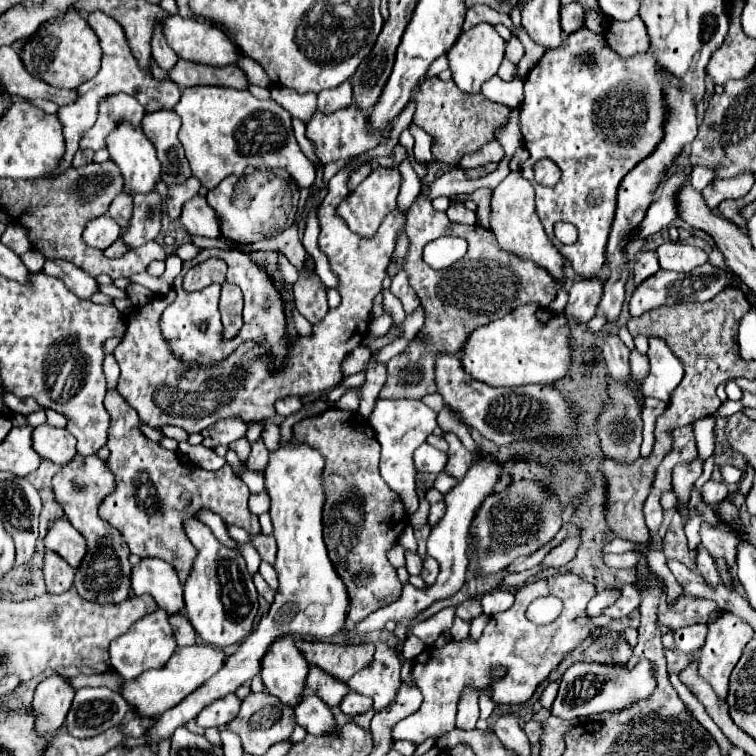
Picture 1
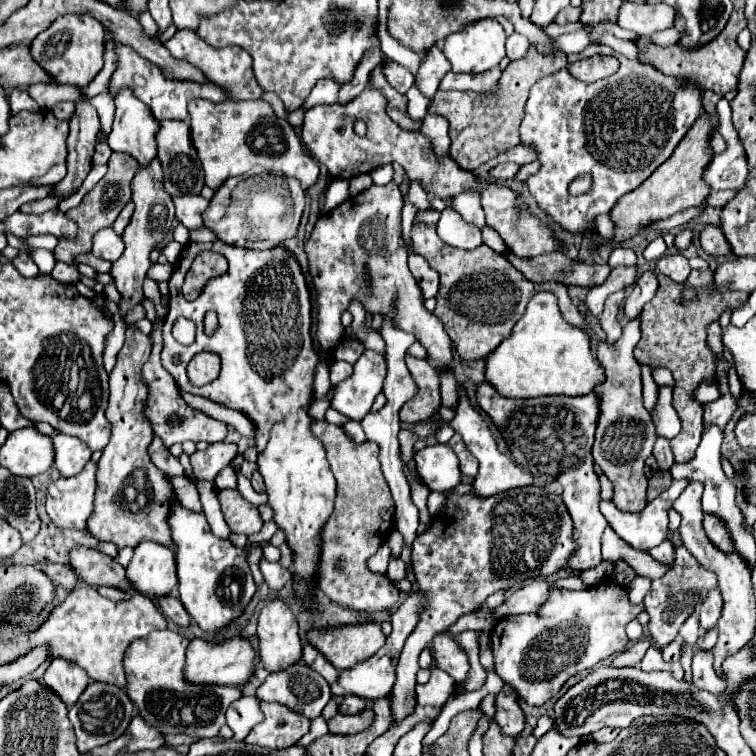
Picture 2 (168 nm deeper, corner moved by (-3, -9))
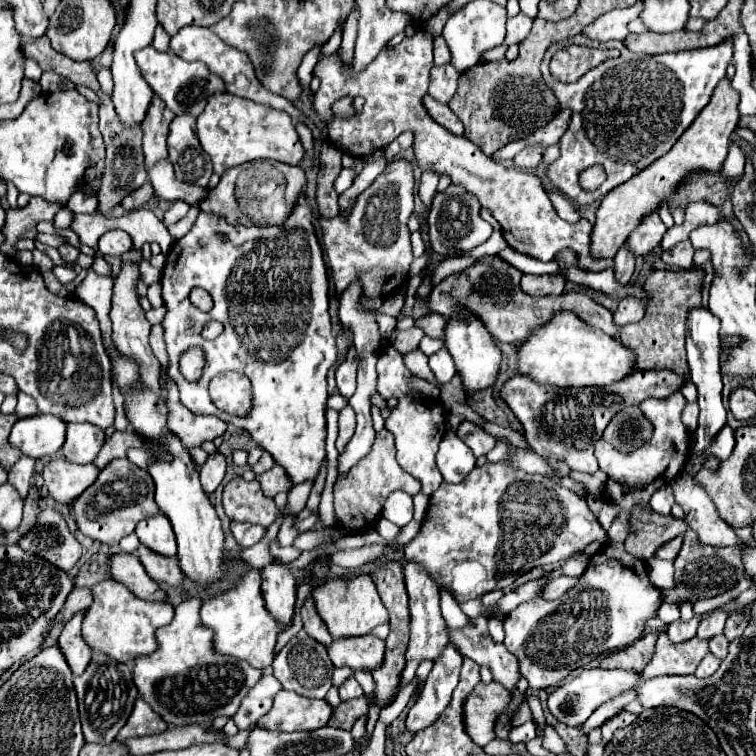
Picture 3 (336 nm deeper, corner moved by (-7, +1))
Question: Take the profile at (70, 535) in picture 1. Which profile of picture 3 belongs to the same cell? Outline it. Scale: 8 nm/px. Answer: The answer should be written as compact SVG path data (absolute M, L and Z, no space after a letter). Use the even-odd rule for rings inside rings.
M116 553L110 557L110 573L116 581L124 583L136 597L148 601L168 601L168 593L148 577L140 559L130 553Z

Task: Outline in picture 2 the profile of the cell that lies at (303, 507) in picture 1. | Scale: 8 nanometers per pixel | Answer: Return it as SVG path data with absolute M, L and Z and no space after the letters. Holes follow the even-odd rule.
M222 241L216 243L188 243L176 263L176 271L172 273L170 281L170 311L164 321L164 349L162 349L162 365L164 369L176 379L178 387L182 391L202 395L206 399L212 399L220 405L232 407L248 415L254 425L256 425L256 447L258 447L258 471L266 483L266 495L268 503L274 511L274 523L278 525L280 531L286 535L286 543L292 549L292 573L294 573L294 597L298 605L302 607L312 607L314 599L310 597L316 591L316 569L320 561L320 539L322 539L322 529L328 517L334 511L334 499L336 499L336 481L334 475L328 467L328 459L324 455L322 443L312 435L310 425L312 419L308 415L308 405L312 401L312 383L314 383L314 369L318 363L318 353L312 347L312 337L310 337L310 293L304 281L304 275L300 271L298 261L284 249L274 247L268 251L250 251L250 249L240 249L226 245ZM202 251L212 251L220 253L228 259L230 265L256 265L256 275L264 275L264 283L258 279L256 281L256 303L260 303L260 309L264 305L266 315L256 315L256 331L252 329L252 315L244 313L244 301L250 295L250 283L240 279L238 273L226 273L224 277L212 279L206 287L204 293L196 301L186 301L182 295L182 284L186 276L186 271L190 269L192 261L202 253ZM206 311L218 313L218 331L212 337L206 337L202 331L202 319ZM178 317L186 317L196 323L196 341L192 345L178 345L178 341L170 335L172 325ZM200 351L214 351L222 357L222 369L216 381L204 385L204 387L194 387L188 383L186 377L186 365L188 361L200 353Z

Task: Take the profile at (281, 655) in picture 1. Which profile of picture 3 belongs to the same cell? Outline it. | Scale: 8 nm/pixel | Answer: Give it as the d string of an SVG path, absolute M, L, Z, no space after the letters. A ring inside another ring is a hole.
M274 559L262 569L262 593L266 609L282 625L290 625L296 603L296 579L280 559Z

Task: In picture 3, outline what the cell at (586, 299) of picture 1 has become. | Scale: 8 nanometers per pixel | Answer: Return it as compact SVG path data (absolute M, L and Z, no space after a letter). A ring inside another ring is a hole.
M654 211L654 213L646 215L640 221L640 225L630 233L630 237L628 237L630 249L634 251L634 255L646 255L660 243L664 233L666 233L666 225L662 223L660 215Z

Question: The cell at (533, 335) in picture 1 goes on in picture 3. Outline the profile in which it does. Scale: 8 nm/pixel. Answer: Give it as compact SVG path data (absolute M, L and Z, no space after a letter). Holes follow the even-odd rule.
M556 313L552 321L536 329L520 347L520 371L532 379L558 387L606 387L636 371L636 355L618 337L608 337L580 321L574 313Z

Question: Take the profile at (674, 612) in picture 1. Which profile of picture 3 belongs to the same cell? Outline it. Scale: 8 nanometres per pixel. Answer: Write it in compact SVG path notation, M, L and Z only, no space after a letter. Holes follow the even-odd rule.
M724 635L712 637L712 639L708 641L708 645L710 645L710 651L712 651L718 659L724 659L724 657L726 657L726 653L728 653L728 639L726 639Z

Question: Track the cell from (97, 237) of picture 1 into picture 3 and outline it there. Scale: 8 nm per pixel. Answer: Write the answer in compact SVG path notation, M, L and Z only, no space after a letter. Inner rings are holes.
M108 231L100 237L98 249L102 255L122 255L132 249L132 237L126 231Z

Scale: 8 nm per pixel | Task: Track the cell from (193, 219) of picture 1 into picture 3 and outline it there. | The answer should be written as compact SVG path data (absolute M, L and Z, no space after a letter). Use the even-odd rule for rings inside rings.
M168 159L158 161L150 171L148 171L148 179L156 191L158 197L168 199L168 201L186 201L186 203L196 203L200 201L204 189L196 187L196 185L184 185L182 181L176 179L172 163Z

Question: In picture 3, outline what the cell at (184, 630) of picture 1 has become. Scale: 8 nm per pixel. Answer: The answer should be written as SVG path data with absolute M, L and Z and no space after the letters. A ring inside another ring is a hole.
M138 545L138 559L154 581L170 585L182 583L184 575L178 565L178 557L160 557L160 553L152 553L152 549Z

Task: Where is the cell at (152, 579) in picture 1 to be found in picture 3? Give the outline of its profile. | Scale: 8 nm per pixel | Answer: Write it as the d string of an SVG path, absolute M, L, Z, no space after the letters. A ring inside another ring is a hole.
M162 513L140 521L136 525L136 535L140 543L144 543L148 549L160 555L166 555L166 557L176 555L176 537L174 537L170 521Z

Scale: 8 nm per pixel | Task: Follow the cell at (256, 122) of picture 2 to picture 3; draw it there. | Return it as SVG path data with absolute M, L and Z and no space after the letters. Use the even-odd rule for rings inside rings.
M214 93L208 99L206 109L198 117L196 127L198 127L200 145L210 155L214 173L218 175L246 161L274 159L280 163L298 165L304 157L304 147L298 139L298 133L288 113L276 111L270 105L236 97L232 93Z

